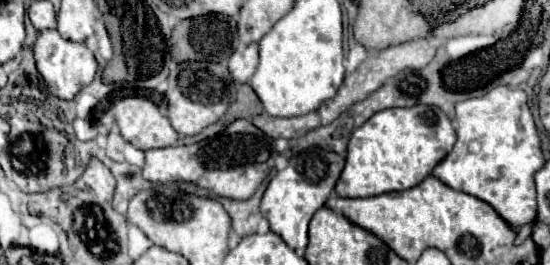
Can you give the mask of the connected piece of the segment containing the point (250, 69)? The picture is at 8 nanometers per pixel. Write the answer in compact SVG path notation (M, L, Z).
M250 43L250 45L238 47L232 53L230 63L228 63L232 81L236 85L248 83L250 77L254 75L254 71L256 71L256 67L258 67L258 43Z

